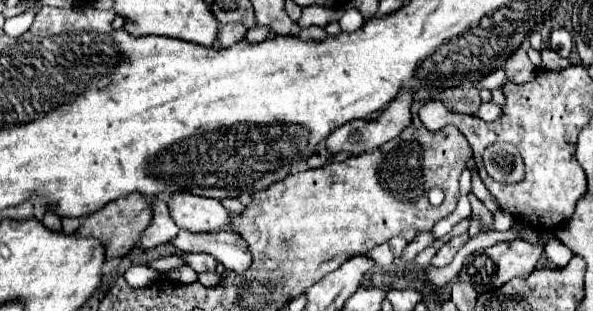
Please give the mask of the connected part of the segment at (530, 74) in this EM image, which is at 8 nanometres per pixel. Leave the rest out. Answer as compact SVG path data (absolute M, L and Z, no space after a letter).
M524 39L524 43L506 61L506 67L504 67L506 79L512 83L526 83L526 81L532 81L536 75L536 67L530 63L526 55L526 47L528 47L528 39Z

